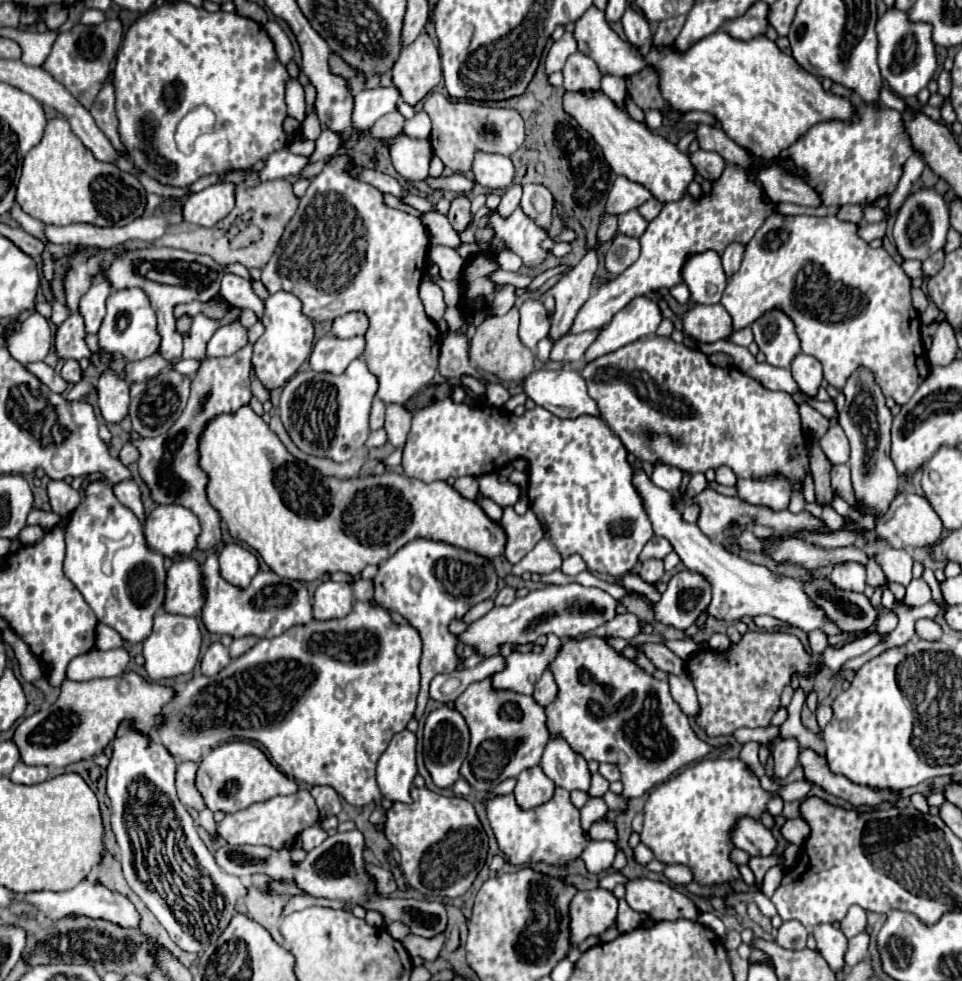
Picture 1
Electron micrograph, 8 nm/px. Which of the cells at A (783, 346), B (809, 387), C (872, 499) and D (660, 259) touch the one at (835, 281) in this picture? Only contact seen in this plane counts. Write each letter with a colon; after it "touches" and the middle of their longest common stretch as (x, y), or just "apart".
A: touches (789, 318)
B: touches (817, 360)
C: touches (873, 380)
D: touches (758, 228)

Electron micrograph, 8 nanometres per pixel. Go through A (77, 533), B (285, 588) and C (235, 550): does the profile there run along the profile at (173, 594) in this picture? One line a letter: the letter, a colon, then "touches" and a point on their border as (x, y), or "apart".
A: touches (165, 589)
B: touches (204, 588)
C: apart

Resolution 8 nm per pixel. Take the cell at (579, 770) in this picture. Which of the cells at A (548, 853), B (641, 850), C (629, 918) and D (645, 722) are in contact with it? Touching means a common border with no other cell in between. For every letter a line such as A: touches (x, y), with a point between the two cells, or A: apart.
A: touches (565, 789)
B: apart
C: apart
D: touches (571, 747)

